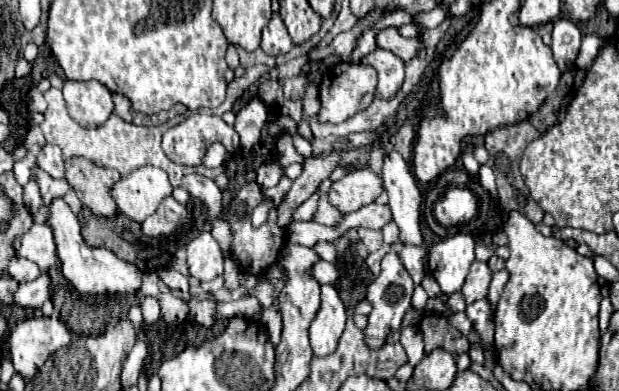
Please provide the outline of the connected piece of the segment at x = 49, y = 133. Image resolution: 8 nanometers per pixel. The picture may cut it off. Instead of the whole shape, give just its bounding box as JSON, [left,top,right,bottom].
[40,89,224,187]

